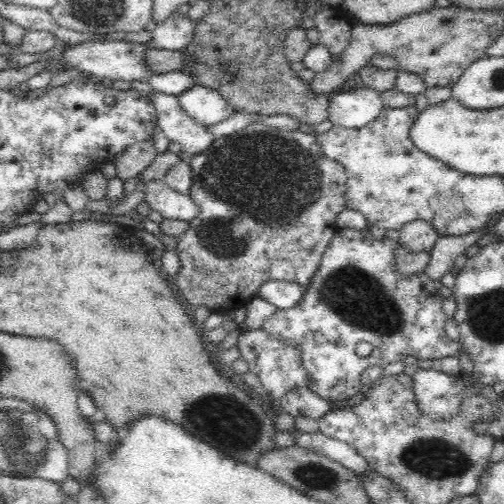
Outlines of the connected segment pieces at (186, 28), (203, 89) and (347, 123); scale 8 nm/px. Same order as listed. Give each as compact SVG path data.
M175 12L154 26L151 38L157 49L180 51L192 40L194 30L195 22L189 14Z
M194 85L192 88L186 88L177 97L182 110L198 124L204 126L218 124L234 113L220 92L210 90L206 86Z
M364 86L363 88L356 89L340 89L337 92L328 95L328 106L326 106L326 120L332 123L332 126L338 125L344 128L362 128L364 124L368 124L372 118L382 108L384 103L380 93L373 88Z

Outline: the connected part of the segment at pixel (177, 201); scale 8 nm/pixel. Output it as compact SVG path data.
M144 180L138 188L150 210L159 212L164 219L189 221L198 214L198 205L188 194L172 190L162 180Z

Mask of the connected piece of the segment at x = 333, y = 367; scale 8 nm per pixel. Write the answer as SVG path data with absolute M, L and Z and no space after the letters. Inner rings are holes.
M337 227L336 230L334 230L334 234L332 234L332 238L330 238L328 246L326 246L324 254L322 254L322 258L320 258L318 269L314 272L310 283L305 288L300 303L296 304L292 309L275 311L274 314L264 322L263 330L271 338L280 340L285 343L285 346L292 346L299 351L302 367L304 367L306 373L308 373L308 384L306 384L306 386L321 399L333 400L350 398L355 394L358 394L358 392L361 392L363 384L360 381L360 375L366 368L380 366L384 369L388 364L392 364L392 362L402 361L405 356L414 356L418 360L435 361L436 359L441 359L445 356L455 357L460 355L460 353L463 353L463 345L461 342L452 342L445 334L444 325L447 318L442 310L443 298L439 294L439 290L436 289L434 281L424 274L424 272L413 273L412 275L402 275L402 273L398 272L398 269L394 267L394 249L397 246L397 241L390 239L389 237L385 236L382 239L372 237L369 229ZM359 343L368 343L372 345L372 353L369 356L358 356L356 353L356 346L358 346Z

